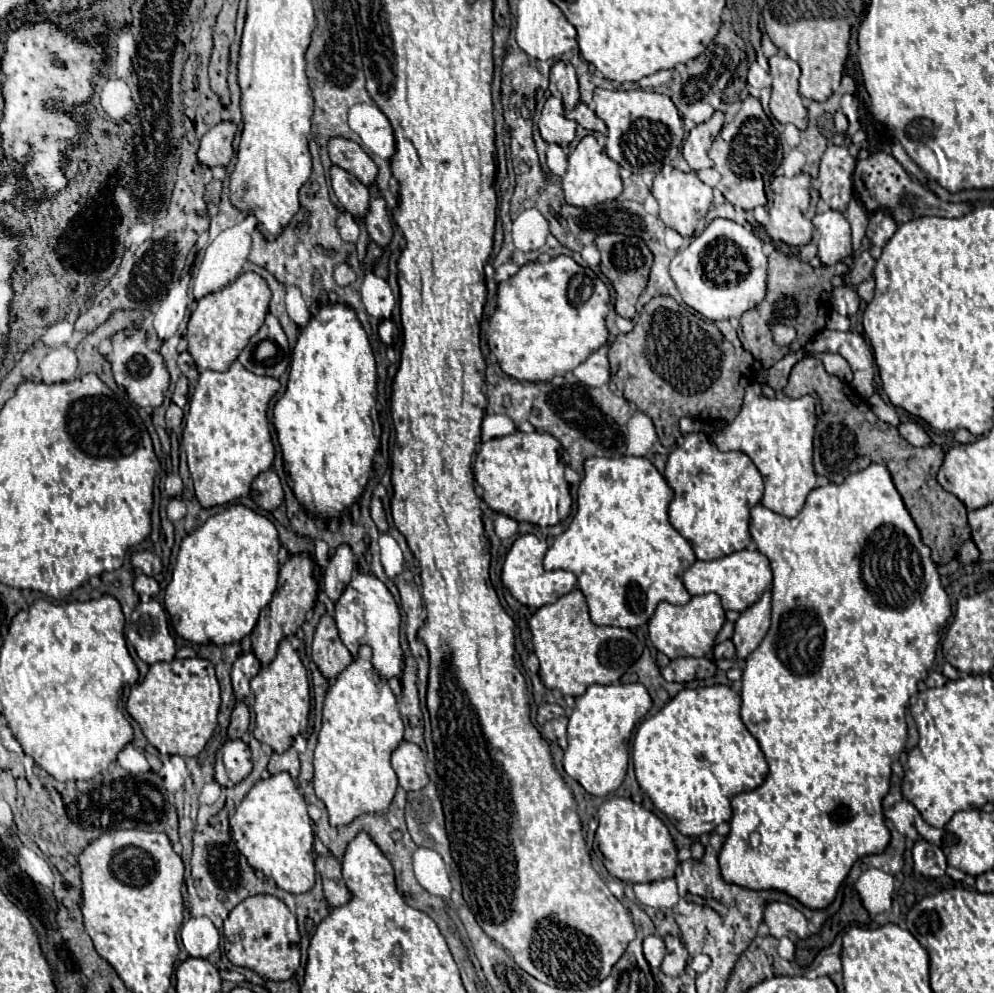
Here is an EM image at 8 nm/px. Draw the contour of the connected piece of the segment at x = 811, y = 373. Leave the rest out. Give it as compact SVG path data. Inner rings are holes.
M804 357L792 367L786 389L792 395L812 395L818 409L818 429L814 437L814 467L818 475L840 483L848 473L866 469L870 463L884 463L900 491L910 515L914 517L922 541L932 549L932 561L944 565L956 559L958 549L970 539L970 527L966 521L966 507L958 497L942 489L936 481L936 473L944 461L944 453L938 445L914 447L900 437L898 429L880 421L864 401L856 397L852 387L842 383L836 375L828 375L822 361L816 357ZM818 365L818 375L816 375Z

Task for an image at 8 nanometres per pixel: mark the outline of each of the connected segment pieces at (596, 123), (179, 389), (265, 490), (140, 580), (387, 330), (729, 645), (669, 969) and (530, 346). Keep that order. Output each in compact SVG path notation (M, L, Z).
M578 103L570 113L566 113L566 117L574 119L578 125L582 125L582 127L588 129L588 131L598 131L598 133L604 133L604 135L608 133L604 121L598 119L596 113L592 111L592 107L586 105L586 103Z
M180 375L176 387L174 387L174 395L172 395L172 401L178 405L178 407L184 407L188 403L188 379L184 375Z
M272 469L260 473L252 481L250 497L254 499L254 503L258 507L262 507L266 511L274 511L284 501L284 491L282 491L282 483L280 483L278 475Z
M138 573L136 575L136 579L134 579L134 591L138 593L138 595L148 595L148 597L152 597L152 595L156 595L158 593L158 583L156 583L156 579L152 579L152 577L146 577L144 573Z
M382 321L380 327L378 327L378 335L380 335L384 345L392 345L396 341L396 337L398 337L398 329L396 329L396 325L392 321Z
M722 641L714 647L714 659L734 659L734 643L732 641Z
M668 935L668 937L664 937L664 943L666 943L666 957L662 961L662 971L668 977L678 977L684 973L684 969L688 965L686 961L690 955L678 937Z
M558 255L546 263L536 261L522 265L516 275L498 285L496 299L498 307L488 329L492 343L490 349L496 355L500 369L518 381L550 381L556 375L566 375L568 371L574 371L590 353L606 345L608 329L604 319L610 301L608 287L596 277L592 269L578 265L572 257Z

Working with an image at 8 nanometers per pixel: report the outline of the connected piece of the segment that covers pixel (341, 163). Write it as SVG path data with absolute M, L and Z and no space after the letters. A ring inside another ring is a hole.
M334 137L328 143L328 151L330 151L332 163L336 167L352 173L362 185L370 187L376 183L378 167L358 143L342 139L342 137Z

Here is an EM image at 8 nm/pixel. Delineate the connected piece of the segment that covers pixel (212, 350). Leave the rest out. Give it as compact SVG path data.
M250 271L242 273L234 283L226 285L224 289L198 299L194 303L186 329L188 353L194 357L198 369L226 371L238 359L240 351L246 347L250 337L262 327L264 317L268 313L270 297L272 295L268 283L260 275Z

